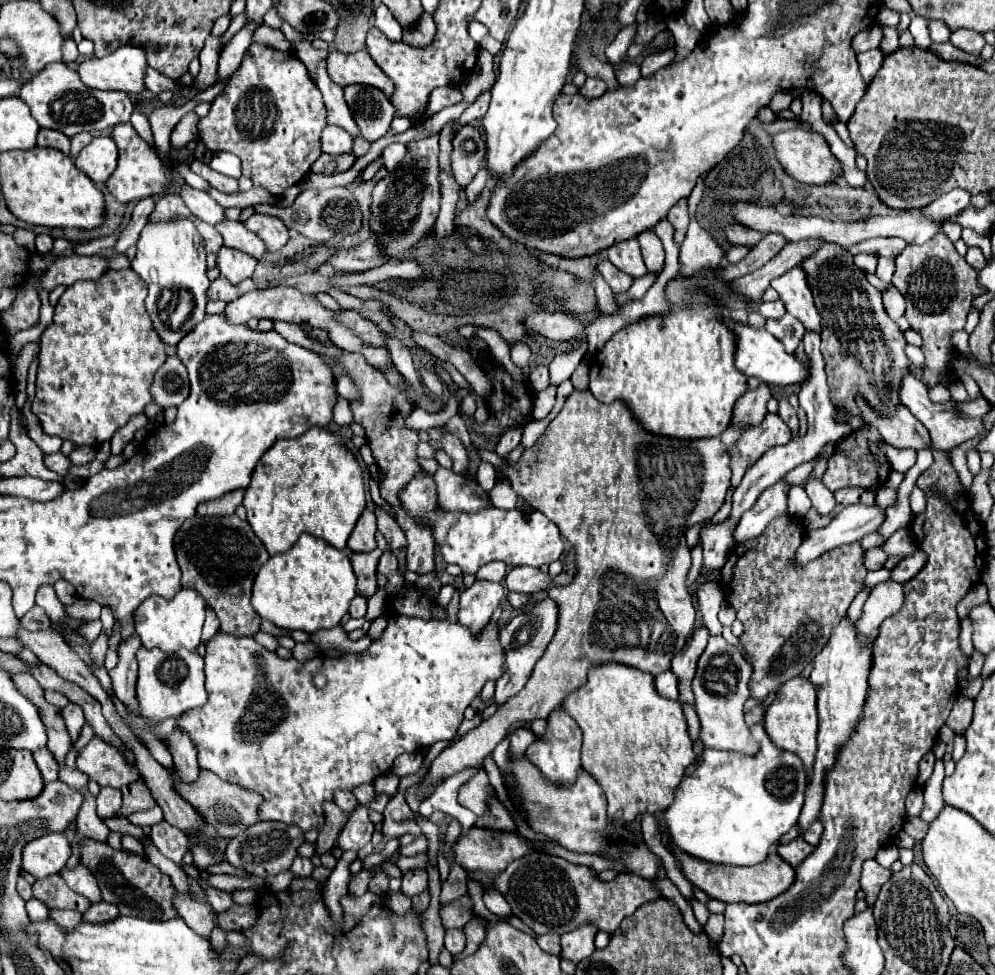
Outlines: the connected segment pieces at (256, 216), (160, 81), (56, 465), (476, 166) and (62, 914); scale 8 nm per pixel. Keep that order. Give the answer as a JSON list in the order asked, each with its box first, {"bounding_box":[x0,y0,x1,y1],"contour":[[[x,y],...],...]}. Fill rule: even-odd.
[{"bounding_box":[245,213,289,251],"contour":[[[253,213],[247,221],[245,227],[255,233],[259,239],[263,239],[267,251],[279,251],[287,239],[289,239],[289,231],[287,227],[281,223],[281,219],[271,217],[271,215],[261,215],[261,213]]]},{"bounding_box":[145,67,181,93],"contour":[[[147,67],[147,69],[145,69],[145,87],[147,87],[149,91],[153,91],[153,93],[161,93],[161,91],[165,91],[165,89],[171,89],[171,91],[177,93],[177,91],[181,89],[181,87],[177,85],[177,81],[161,75],[161,73],[155,71],[153,67]]]},{"bounding_box":[45,453,71,475],"contour":[[[53,453],[53,455],[45,455],[45,465],[51,471],[57,471],[59,475],[65,475],[67,467],[71,465],[71,461],[65,455],[61,455],[61,453]]]},{"bounding_box":[453,125,485,187],"contour":[[[463,125],[455,139],[453,139],[453,175],[455,181],[465,187],[469,181],[477,175],[477,171],[483,167],[483,157],[485,157],[485,141],[473,125]]]},{"bounding_box":[49,909,81,929],"contour":[[[49,909],[49,915],[65,929],[73,929],[79,921],[81,921],[81,913],[79,911],[57,911],[57,909]]]}]

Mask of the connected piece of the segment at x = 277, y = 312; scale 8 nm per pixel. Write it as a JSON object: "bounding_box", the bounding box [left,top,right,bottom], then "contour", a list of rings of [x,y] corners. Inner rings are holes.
{"bounding_box":[223,287,401,383],"contour":[[[267,287],[267,289],[249,291],[249,293],[241,295],[239,299],[231,301],[223,313],[227,315],[227,319],[229,319],[231,323],[247,323],[251,317],[257,317],[257,319],[267,317],[267,319],[271,319],[271,321],[279,319],[279,321],[289,321],[289,323],[297,323],[297,325],[303,323],[303,321],[307,321],[307,323],[313,325],[313,327],[325,329],[325,331],[329,333],[331,341],[333,341],[337,347],[341,347],[341,349],[345,349],[345,351],[363,353],[365,359],[367,359],[373,367],[381,369],[381,371],[387,375],[387,379],[389,379],[391,383],[401,383],[397,371],[393,371],[393,367],[387,365],[387,351],[385,351],[385,349],[377,349],[377,347],[371,347],[371,345],[363,343],[357,335],[353,335],[353,331],[349,331],[347,327],[343,327],[341,323],[335,321],[333,311],[321,307],[311,295],[305,295],[305,293],[301,293],[301,291],[293,289],[293,287]]]}

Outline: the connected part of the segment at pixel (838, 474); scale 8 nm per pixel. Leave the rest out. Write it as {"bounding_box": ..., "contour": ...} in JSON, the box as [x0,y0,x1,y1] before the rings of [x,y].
{"bounding_box":[821,425,891,491],"contour":[[[865,425],[863,429],[853,431],[849,437],[841,439],[835,445],[835,453],[829,459],[829,467],[821,477],[825,487],[829,491],[839,491],[843,487],[863,487],[863,489],[881,487],[885,483],[891,467],[889,467],[885,453],[877,447],[877,439],[879,439],[879,431],[871,425]]]}

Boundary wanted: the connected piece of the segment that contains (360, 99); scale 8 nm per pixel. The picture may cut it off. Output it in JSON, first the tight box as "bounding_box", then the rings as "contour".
{"bounding_box":[345,85,395,141],"contour":[[[347,85],[345,101],[353,111],[353,119],[357,121],[363,139],[377,141],[389,131],[395,109],[389,105],[389,97],[385,97],[383,91],[369,85]]]}

